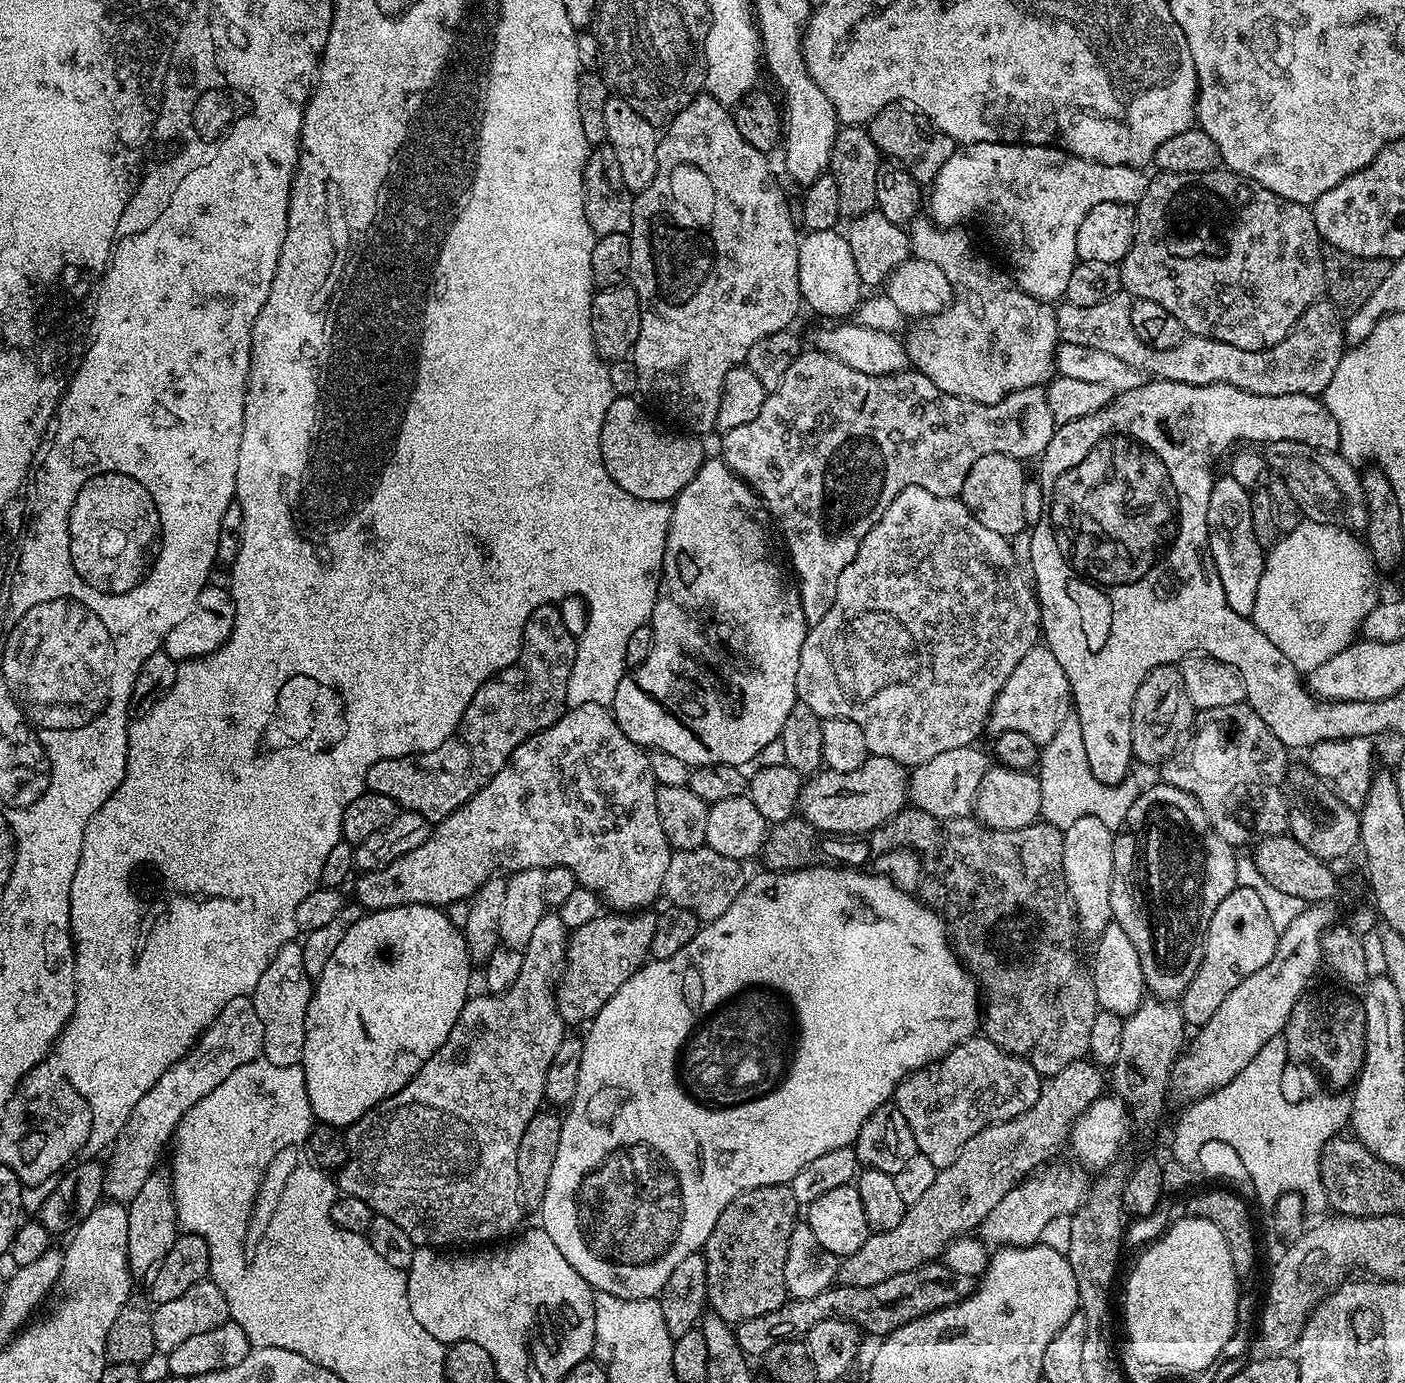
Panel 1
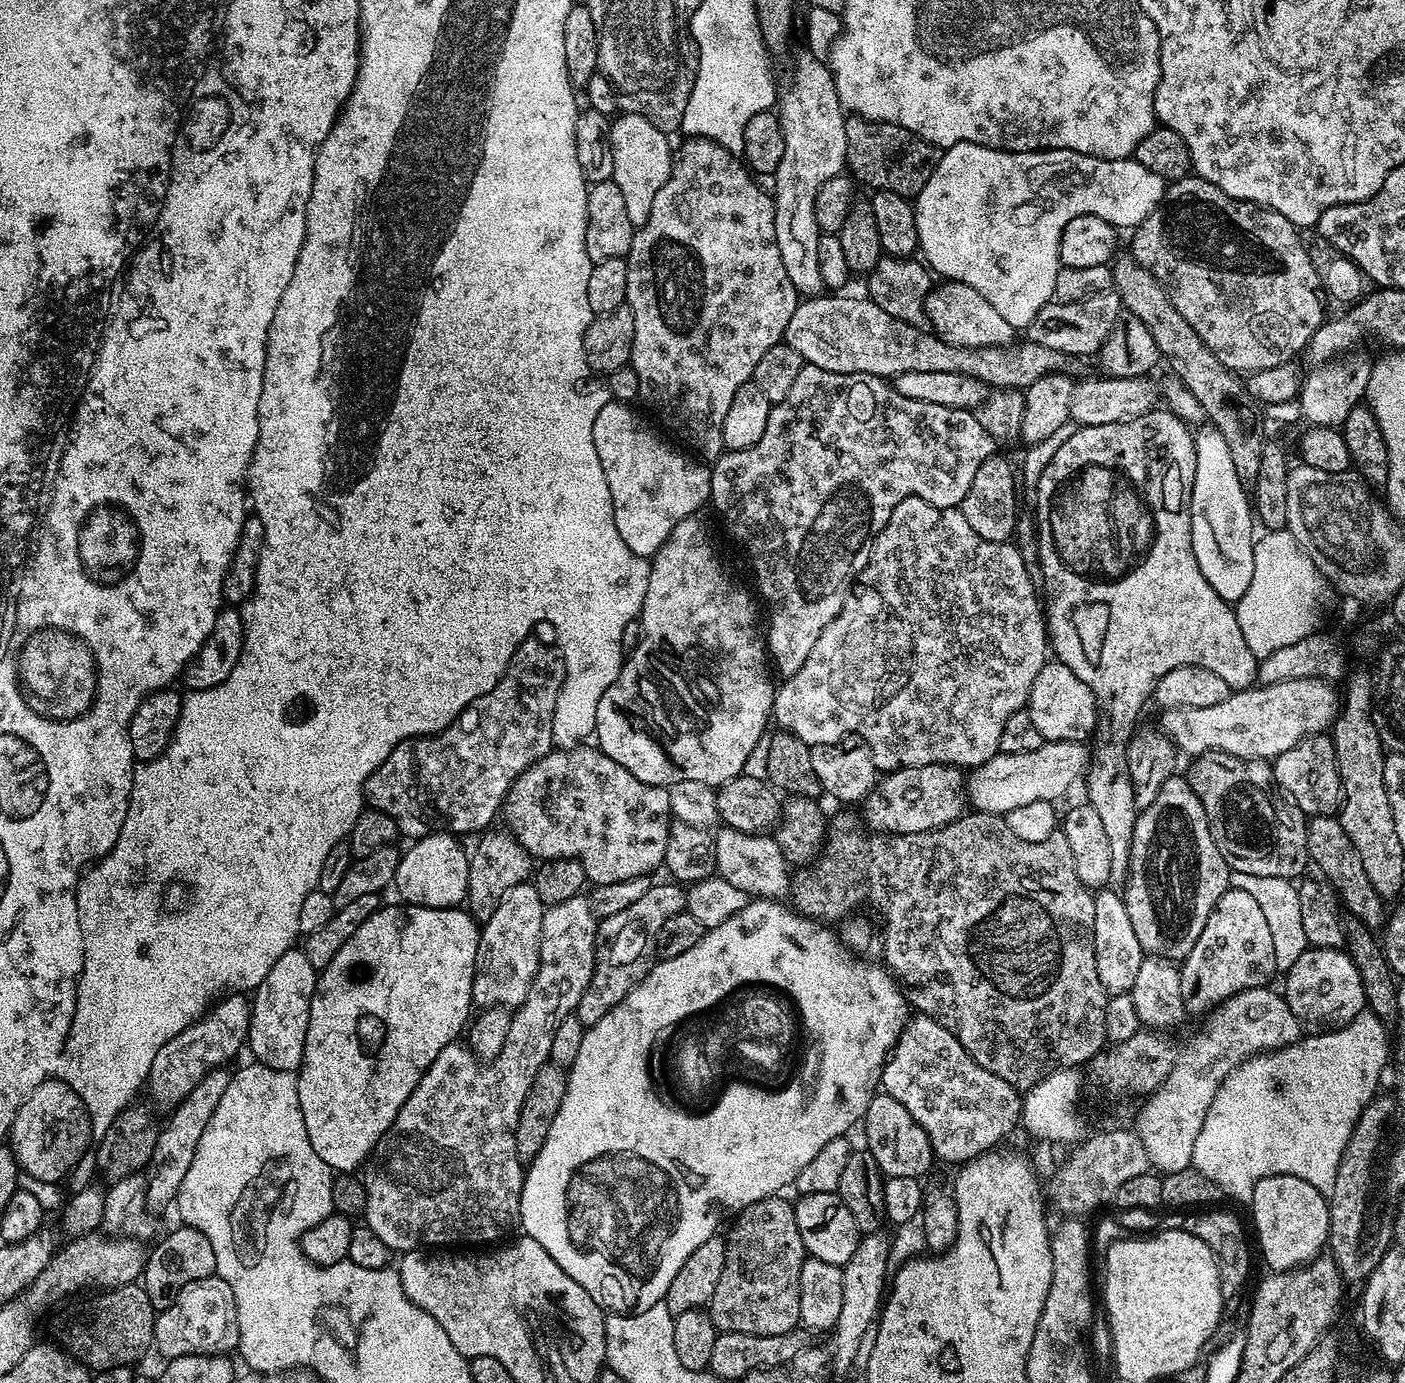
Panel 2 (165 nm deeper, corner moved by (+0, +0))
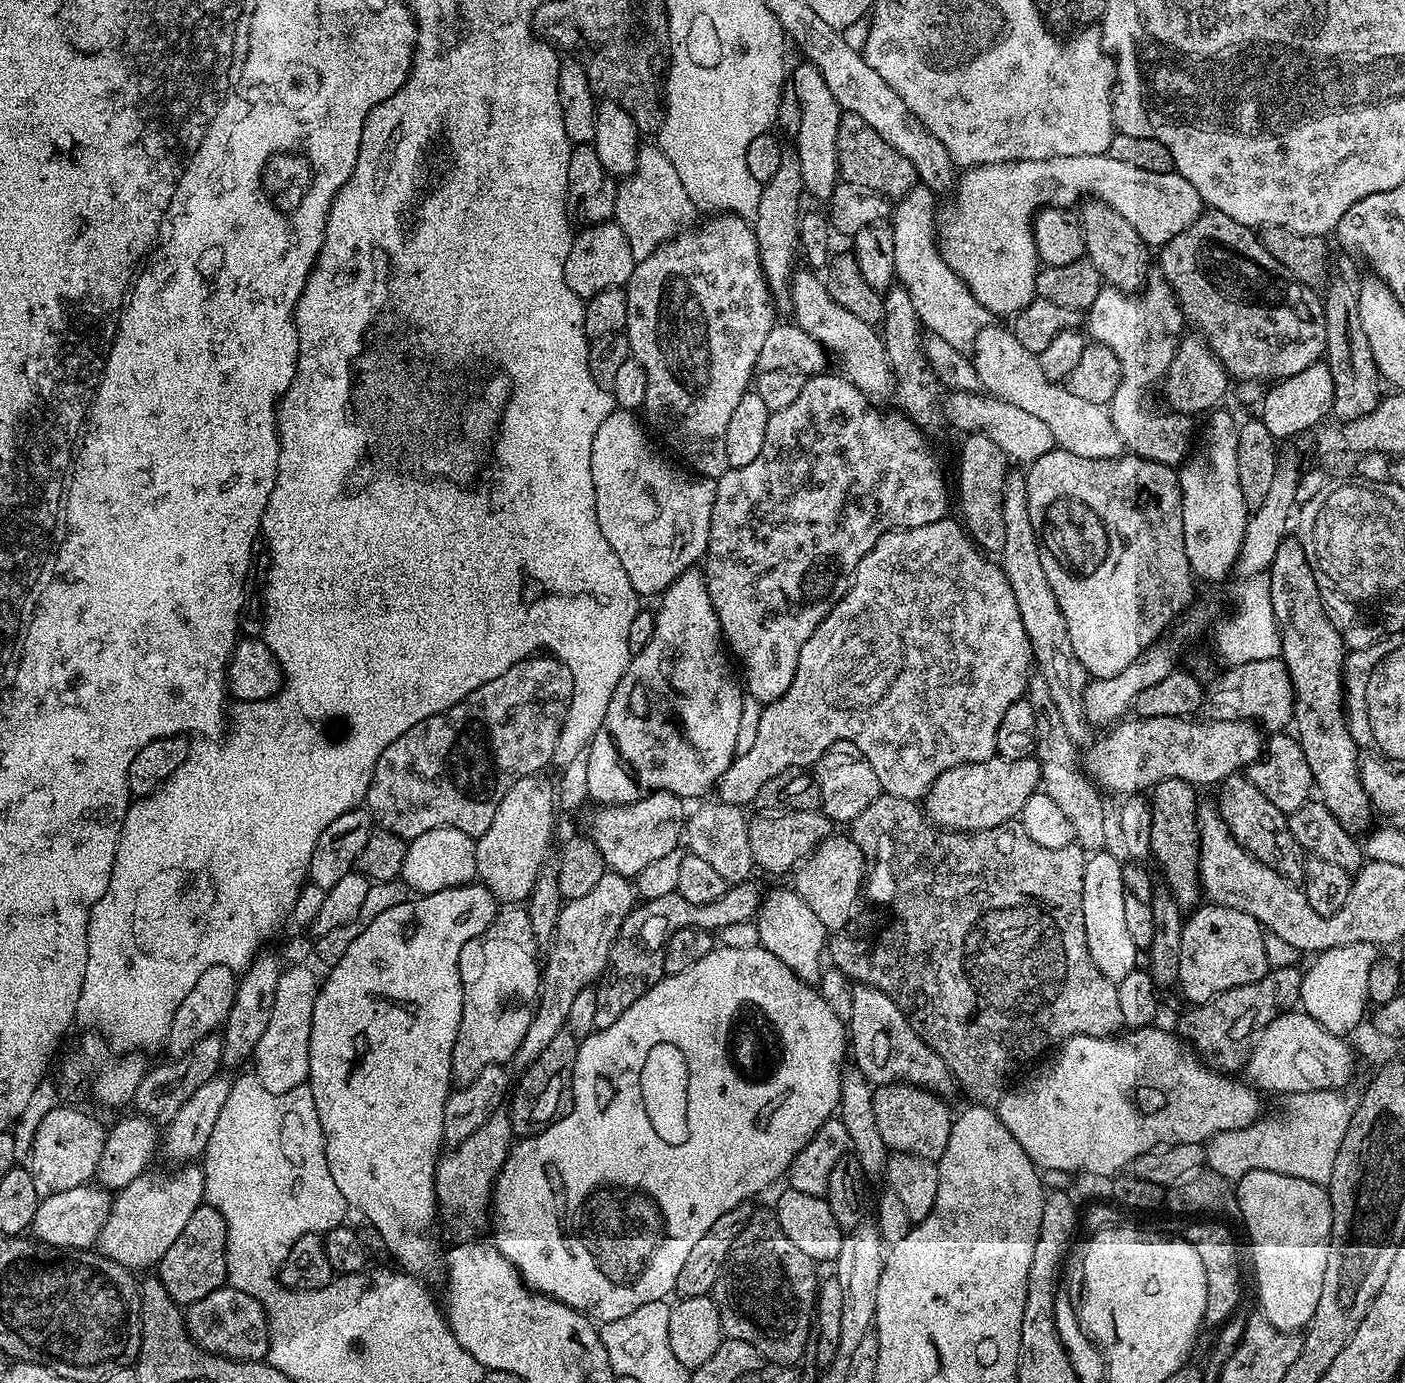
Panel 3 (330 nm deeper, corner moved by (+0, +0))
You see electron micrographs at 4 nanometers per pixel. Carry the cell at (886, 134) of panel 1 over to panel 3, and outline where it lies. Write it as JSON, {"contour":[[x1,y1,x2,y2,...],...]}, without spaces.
{"contour":[[844,112,838,122,836,143,836,167,839,175,854,186,866,186,885,198,901,198,918,183,918,177,910,158,895,149,878,130,874,130,858,118,858,114]]}

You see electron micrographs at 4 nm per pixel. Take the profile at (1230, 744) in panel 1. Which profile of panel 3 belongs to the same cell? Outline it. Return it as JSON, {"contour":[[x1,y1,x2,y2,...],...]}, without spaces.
{"contour":[[1247,775,1227,776,1220,781,1218,791,1220,791,1220,797,1215,797,1214,803,1232,837,1255,860,1262,862,1282,878,1293,882,1303,881,1306,853,1294,838,1288,825,1287,815,1280,812,1278,806,1274,806,1274,802,1270,802,1270,798,1266,798,1266,794,1258,790,1258,786,1251,784]]}

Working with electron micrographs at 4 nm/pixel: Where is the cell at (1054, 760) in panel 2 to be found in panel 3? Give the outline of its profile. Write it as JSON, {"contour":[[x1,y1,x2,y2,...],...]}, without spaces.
{"contour":[[1183,716,1174,718,1128,718,1117,723,1104,737,1093,739,1082,756,1082,767,1105,793,1140,794,1151,790,1164,780,1178,778,1193,786,1219,785,1227,776,1235,776,1245,766,1262,755,1261,729,1247,720,1214,720,1199,724,1199,719]]}

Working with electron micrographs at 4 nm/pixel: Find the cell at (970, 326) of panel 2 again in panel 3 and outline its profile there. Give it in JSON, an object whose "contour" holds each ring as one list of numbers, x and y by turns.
{"contour":[[992,322,981,330,970,347,970,359,981,380,981,389,987,395,997,396,1002,402,1010,402,1010,406,1018,406,1046,422,1050,434,1054,434,1056,447,1070,454,1079,454,1082,458,1125,455,1122,438,1118,430,1114,430,1111,411,1078,398,1063,383,1046,378,1046,374,1042,374,1039,355,1026,350,1013,332,1007,327,999,328,997,324]]}

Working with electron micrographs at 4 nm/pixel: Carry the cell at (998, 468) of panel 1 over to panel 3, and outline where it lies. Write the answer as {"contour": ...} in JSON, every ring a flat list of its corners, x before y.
{"contour":[[973,432,963,439,960,444,960,465,956,468,956,484,954,480,955,491,956,488,960,491,960,512,964,515,962,524,977,548,988,554,999,554,1006,542,1002,494,1010,471,1010,461,1002,446,986,438,986,434]]}

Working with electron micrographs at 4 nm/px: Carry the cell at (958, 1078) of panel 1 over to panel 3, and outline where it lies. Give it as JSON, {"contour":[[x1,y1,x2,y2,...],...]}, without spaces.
{"contour":[[857,983,852,989,853,1005,846,1017,850,1033,850,1056,869,1084,913,1084,937,1094,948,1094,954,1081,944,1060,910,1026,910,1022,882,990,869,984]]}

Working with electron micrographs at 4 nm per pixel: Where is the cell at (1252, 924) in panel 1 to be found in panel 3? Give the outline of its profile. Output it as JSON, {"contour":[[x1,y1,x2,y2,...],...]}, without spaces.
{"contour":[[1211,902,1201,903,1196,910,1184,921,1182,958,1178,962,1178,988,1184,991,1188,1002,1204,1004,1234,986,1258,982,1270,971,1264,945,1266,932,1255,918,1242,910]]}

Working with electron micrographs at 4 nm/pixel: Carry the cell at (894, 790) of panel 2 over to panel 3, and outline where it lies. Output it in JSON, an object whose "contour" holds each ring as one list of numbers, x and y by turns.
{"contour":[[994,755,988,760,954,766,928,787,922,798,924,815,941,830,949,832,981,832,994,826,1015,821,1026,798,1039,788,1040,761,1027,756,1021,760,1007,760]]}

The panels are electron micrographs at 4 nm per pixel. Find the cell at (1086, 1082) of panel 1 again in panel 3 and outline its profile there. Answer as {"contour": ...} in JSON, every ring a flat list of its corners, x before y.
{"contour":[[1299,967,1273,968,1258,982,1234,986,1204,1004,1192,1004,1180,1016,1174,1027,1191,1051,1210,1068,1225,1074,1236,1074,1247,1065,1250,1041,1274,1018,1293,1011,1301,1003,1302,972]]}

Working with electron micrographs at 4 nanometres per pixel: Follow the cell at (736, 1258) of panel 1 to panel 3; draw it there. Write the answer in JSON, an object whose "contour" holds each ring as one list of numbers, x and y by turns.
{"contour":[[753,1211,750,1222,734,1238,728,1261,724,1263,724,1271,716,1279,714,1299,724,1327,724,1335,729,1340,750,1342,754,1350,758,1350,765,1361,776,1366,796,1366,801,1363,803,1351,809,1335,814,1332,814,1313,816,1310,816,1276,817,1261,811,1260,782,1230,775,1211]]}

